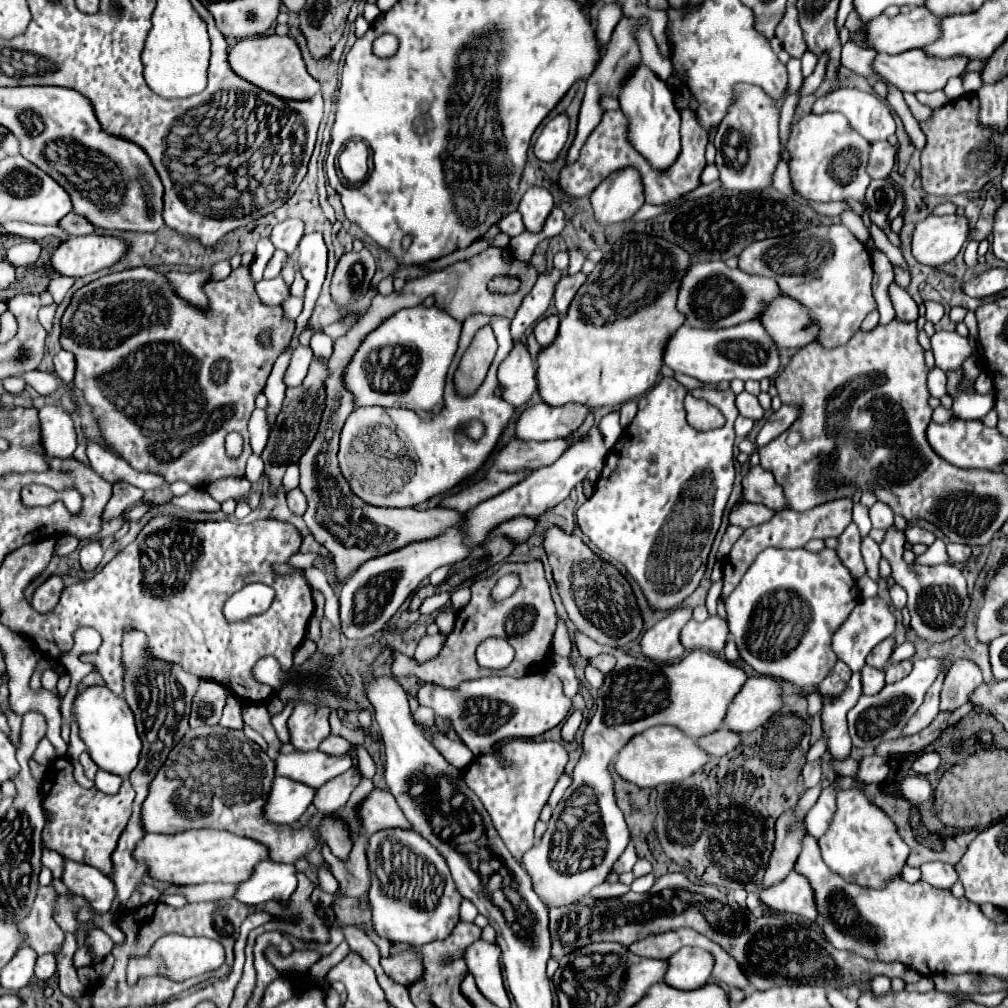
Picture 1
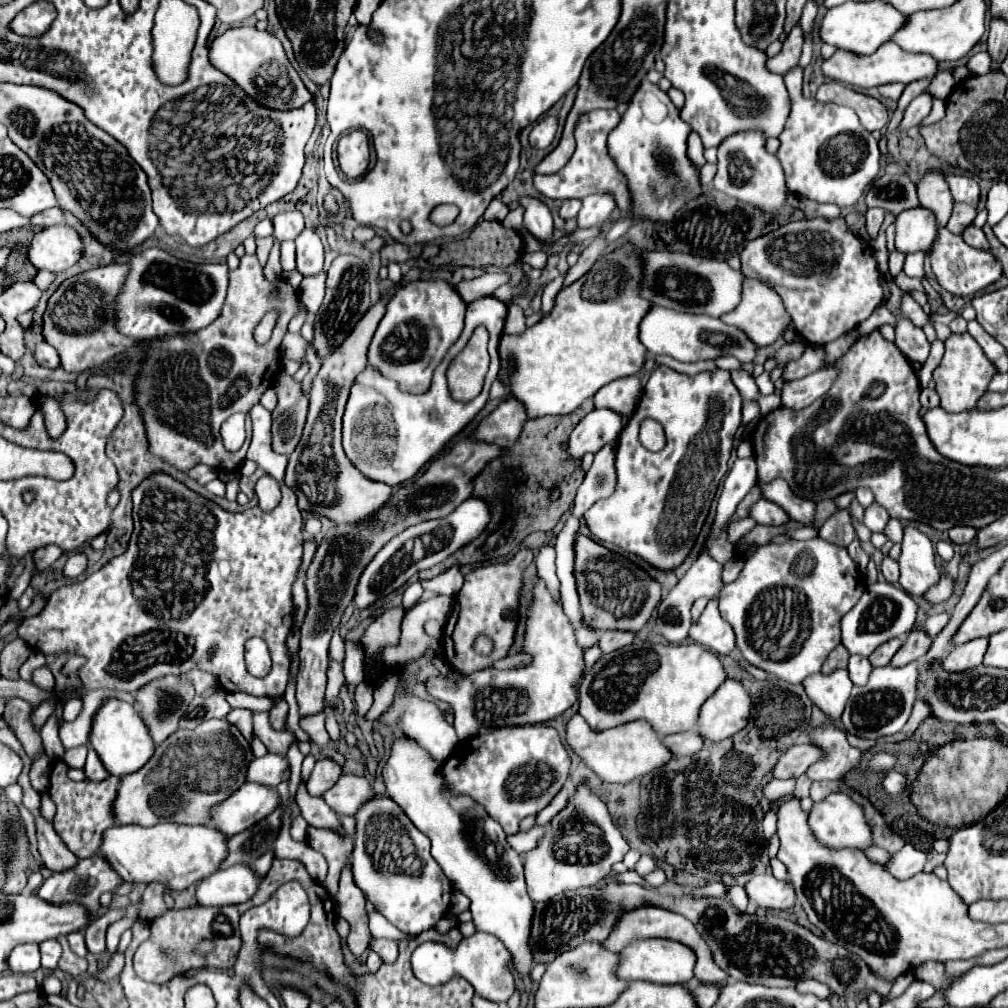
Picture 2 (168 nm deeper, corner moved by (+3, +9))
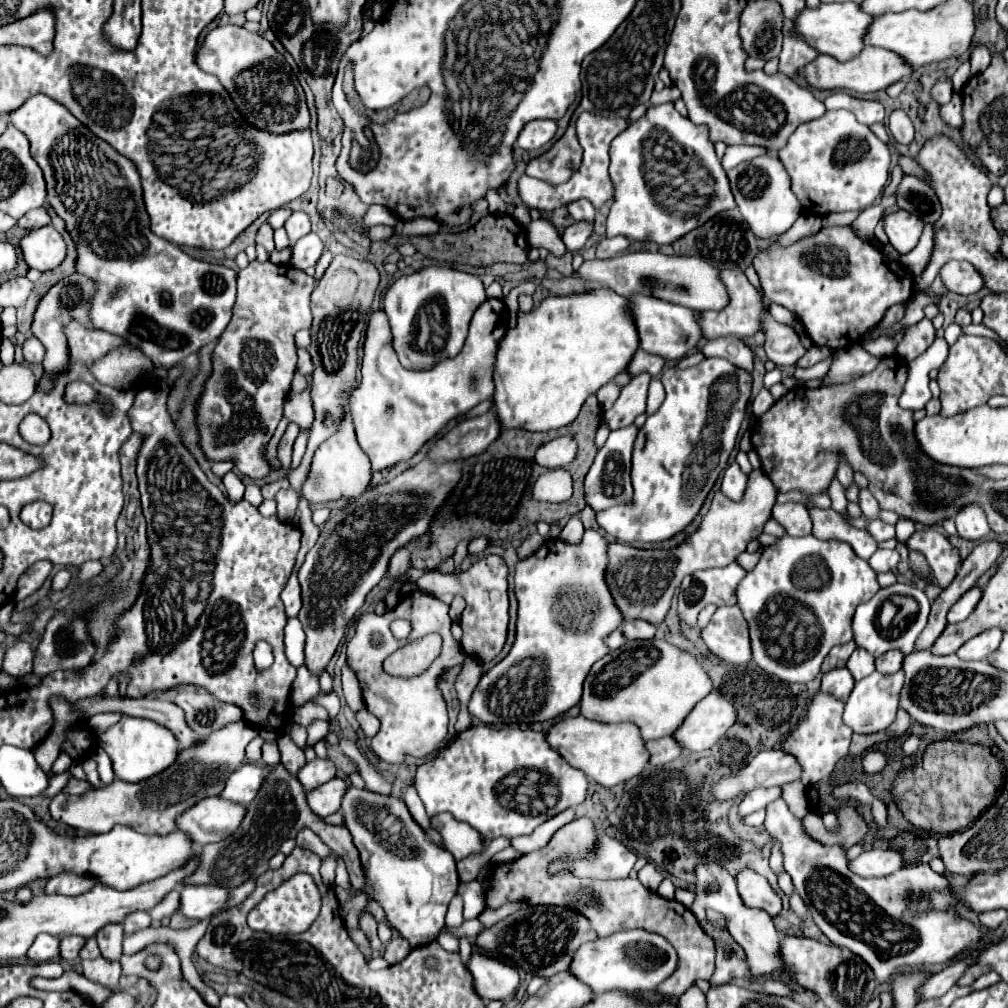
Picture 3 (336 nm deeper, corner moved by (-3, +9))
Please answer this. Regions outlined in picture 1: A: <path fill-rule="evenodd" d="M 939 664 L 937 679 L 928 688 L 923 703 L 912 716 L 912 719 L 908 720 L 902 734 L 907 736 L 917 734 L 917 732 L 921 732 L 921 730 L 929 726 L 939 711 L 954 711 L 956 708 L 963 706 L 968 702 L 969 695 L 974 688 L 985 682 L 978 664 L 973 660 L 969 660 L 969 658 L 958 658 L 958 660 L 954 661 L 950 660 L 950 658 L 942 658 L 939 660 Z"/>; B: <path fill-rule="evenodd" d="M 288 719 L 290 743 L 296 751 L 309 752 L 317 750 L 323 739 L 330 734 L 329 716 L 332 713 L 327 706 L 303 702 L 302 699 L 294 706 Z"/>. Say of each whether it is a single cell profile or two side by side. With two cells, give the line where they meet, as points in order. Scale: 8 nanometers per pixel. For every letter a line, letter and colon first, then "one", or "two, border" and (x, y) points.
A: two, border (952, 661), (944, 675), (939, 693), (940, 710)
B: one

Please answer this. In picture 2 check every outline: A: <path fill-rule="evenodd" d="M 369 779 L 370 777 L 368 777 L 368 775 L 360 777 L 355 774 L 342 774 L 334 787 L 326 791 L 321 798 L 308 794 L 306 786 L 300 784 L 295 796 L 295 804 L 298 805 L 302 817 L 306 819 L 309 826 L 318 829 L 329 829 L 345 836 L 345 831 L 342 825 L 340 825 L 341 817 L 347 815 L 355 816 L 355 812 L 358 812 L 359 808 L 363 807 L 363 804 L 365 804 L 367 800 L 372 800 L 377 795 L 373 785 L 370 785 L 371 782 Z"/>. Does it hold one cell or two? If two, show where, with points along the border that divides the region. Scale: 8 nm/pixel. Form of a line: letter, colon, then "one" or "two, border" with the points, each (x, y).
A: two, border (321, 797), (331, 808), (341, 816)

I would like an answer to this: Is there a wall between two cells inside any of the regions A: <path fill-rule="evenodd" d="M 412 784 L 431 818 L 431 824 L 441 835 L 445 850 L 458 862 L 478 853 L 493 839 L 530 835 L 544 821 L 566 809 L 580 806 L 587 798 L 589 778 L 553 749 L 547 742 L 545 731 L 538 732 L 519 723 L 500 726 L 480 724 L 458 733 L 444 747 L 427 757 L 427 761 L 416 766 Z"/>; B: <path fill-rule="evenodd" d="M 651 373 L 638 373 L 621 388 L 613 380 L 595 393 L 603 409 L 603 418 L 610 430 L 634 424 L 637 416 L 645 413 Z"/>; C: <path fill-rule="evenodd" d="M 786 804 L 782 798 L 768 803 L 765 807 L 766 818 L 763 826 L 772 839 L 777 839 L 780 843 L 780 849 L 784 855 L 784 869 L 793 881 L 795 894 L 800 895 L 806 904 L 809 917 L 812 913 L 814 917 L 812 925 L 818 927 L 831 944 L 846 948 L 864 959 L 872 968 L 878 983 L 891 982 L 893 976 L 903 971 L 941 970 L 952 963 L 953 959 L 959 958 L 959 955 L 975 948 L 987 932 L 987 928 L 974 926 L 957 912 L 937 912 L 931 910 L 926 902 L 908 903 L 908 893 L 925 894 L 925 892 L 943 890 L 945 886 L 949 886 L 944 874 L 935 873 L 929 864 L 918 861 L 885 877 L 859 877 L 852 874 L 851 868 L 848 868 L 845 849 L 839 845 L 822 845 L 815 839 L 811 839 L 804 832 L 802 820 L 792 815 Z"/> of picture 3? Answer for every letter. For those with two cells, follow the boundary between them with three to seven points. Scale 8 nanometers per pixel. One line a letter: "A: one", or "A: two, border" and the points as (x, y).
A: two, border (431, 818), (444, 811), (449, 812), (457, 820), (470, 824), (486, 842)
B: two, border (621, 388), (613, 404), (603, 411)
C: one

